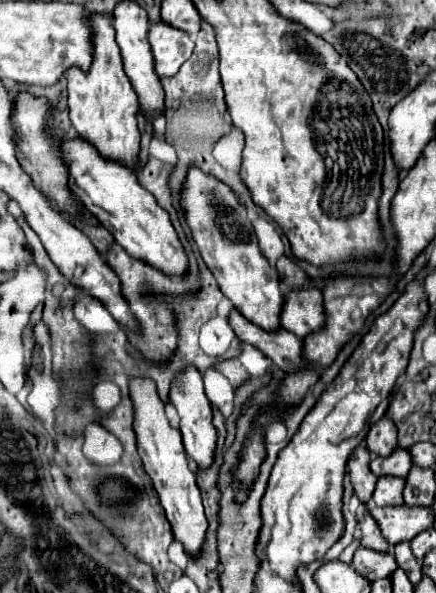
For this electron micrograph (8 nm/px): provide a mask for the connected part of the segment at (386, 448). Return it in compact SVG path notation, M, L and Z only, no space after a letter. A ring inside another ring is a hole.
M382 417L378 423L370 427L366 435L366 447L376 457L388 457L398 447L396 425L388 417Z

